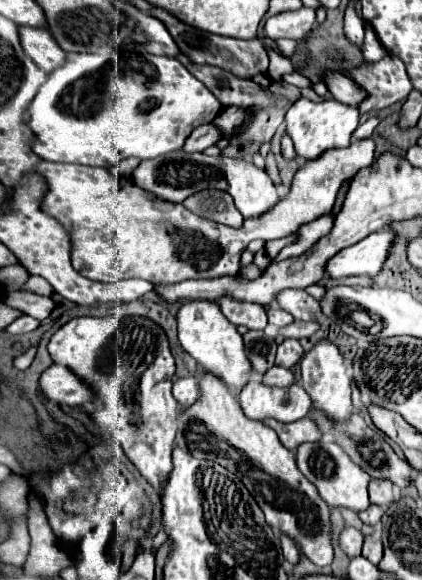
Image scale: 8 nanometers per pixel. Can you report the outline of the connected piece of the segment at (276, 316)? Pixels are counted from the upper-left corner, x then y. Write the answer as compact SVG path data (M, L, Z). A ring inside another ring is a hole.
M267 306L267 318L269 318L269 324L275 328L283 328L293 322L293 316L277 306Z

